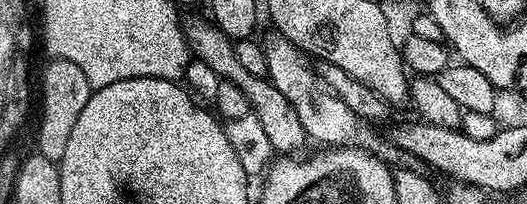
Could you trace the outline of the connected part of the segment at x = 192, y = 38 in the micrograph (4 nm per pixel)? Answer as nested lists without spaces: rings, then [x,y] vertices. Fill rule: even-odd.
[[[196,20],[191,25],[188,24],[186,37],[189,49],[197,59],[208,64],[219,79],[238,84],[238,88],[242,88],[242,92],[246,92],[246,100],[250,100],[252,113],[262,123],[266,137],[270,140],[272,149],[277,155],[292,156],[297,153],[295,150],[302,149],[306,144],[309,145],[309,136],[305,128],[302,128],[302,123],[298,120],[294,108],[290,106],[290,101],[278,92],[278,88],[267,77],[251,75],[250,72],[246,72],[246,68],[235,56],[233,39],[227,38],[213,23],[206,20],[205,22]]]

